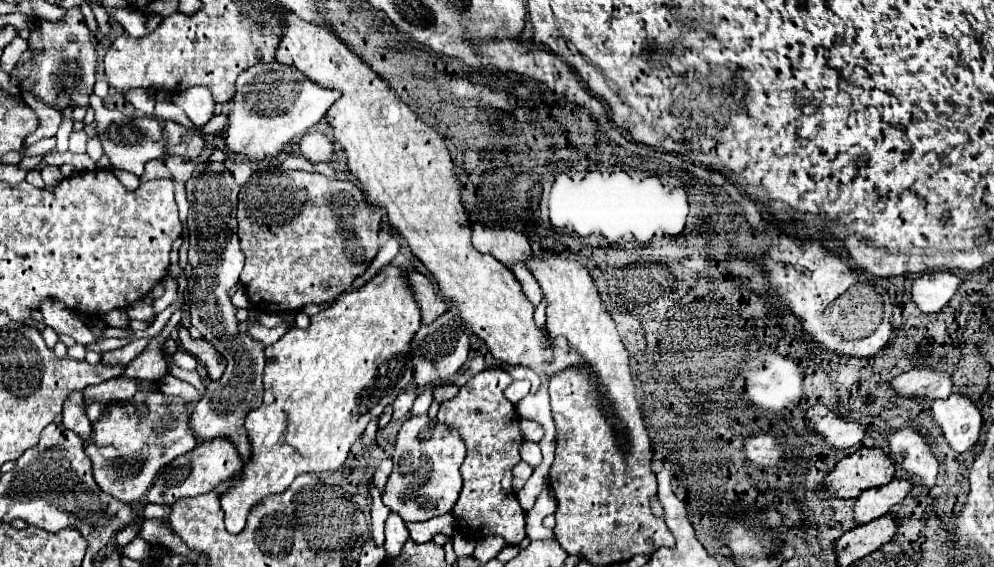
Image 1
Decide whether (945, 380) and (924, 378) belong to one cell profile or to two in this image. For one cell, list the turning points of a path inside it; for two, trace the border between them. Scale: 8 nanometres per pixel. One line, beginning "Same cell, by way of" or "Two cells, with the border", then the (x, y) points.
Same cell, by way of (935, 378)

